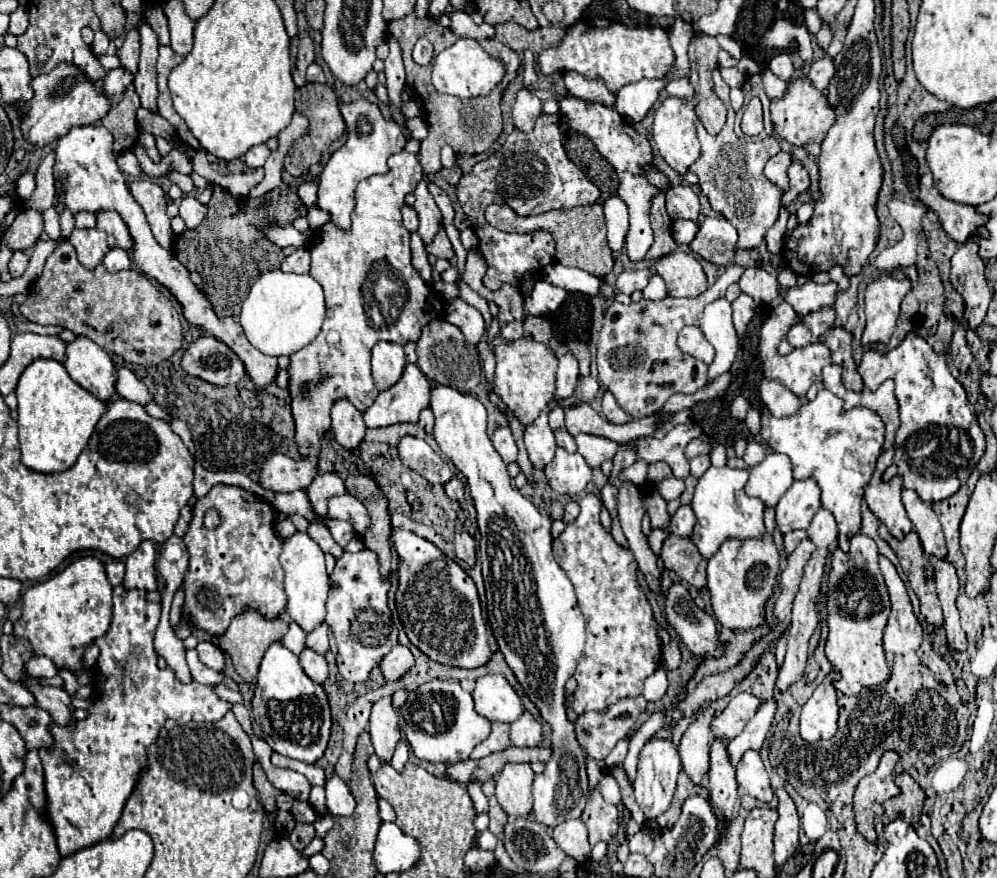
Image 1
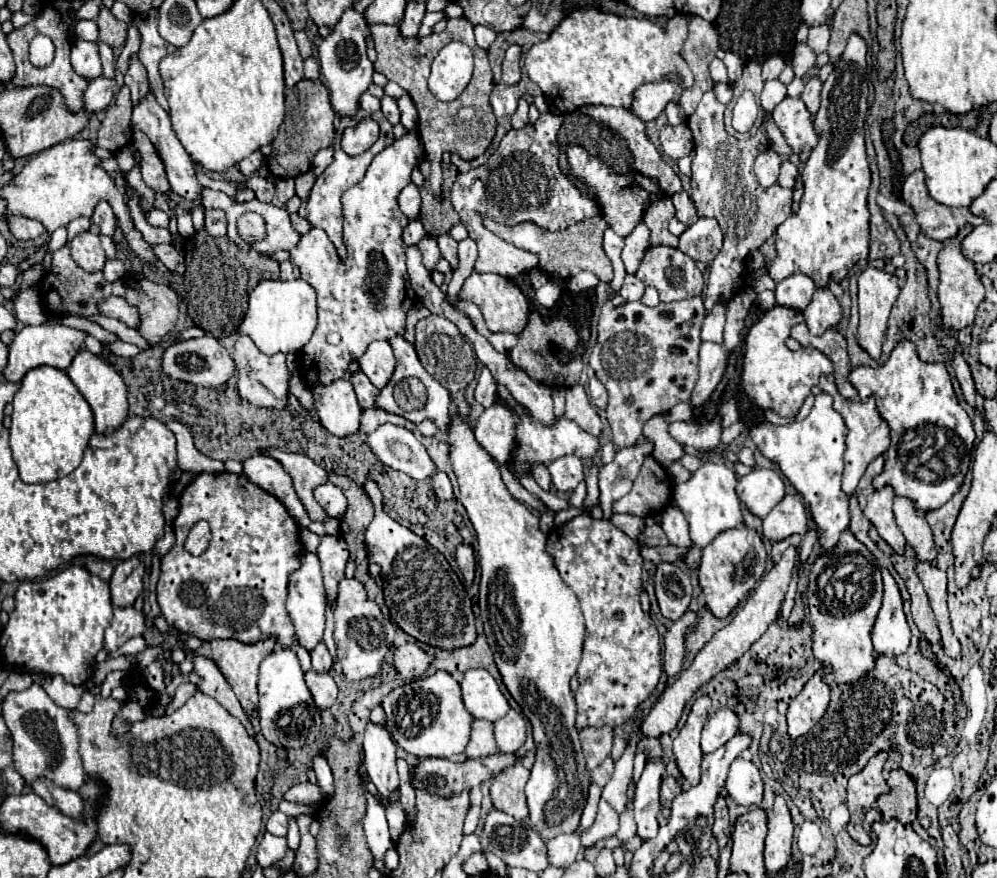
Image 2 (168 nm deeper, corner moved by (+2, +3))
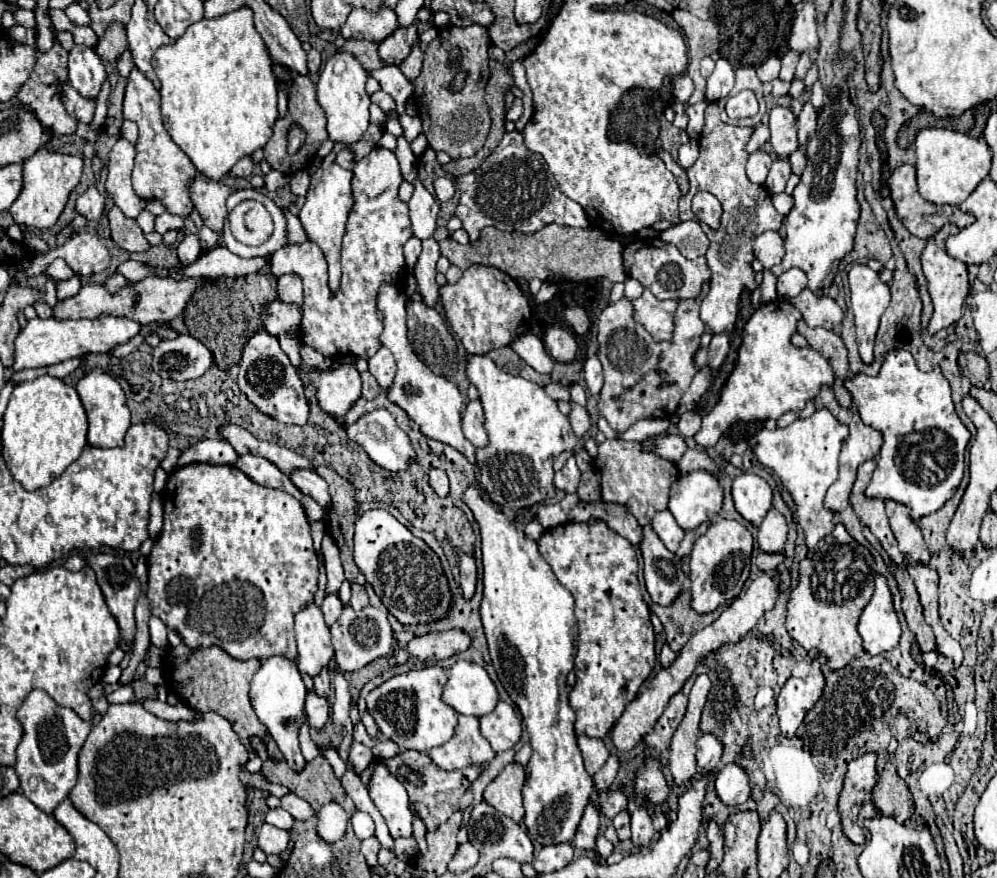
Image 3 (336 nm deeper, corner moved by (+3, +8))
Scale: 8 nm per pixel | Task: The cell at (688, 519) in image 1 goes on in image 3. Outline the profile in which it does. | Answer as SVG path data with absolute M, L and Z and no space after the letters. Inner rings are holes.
M668 509L660 511L654 515L652 519L652 527L656 531L656 535L662 539L662 543L670 549L670 551L676 551L680 541L684 539L684 529L676 523L676 519L672 517L672 513Z

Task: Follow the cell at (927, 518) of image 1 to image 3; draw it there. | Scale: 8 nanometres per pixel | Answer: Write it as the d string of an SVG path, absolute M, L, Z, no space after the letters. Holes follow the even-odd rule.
M892 499L886 501L886 515L890 519L890 527L898 539L898 547L904 555L910 557L910 563L928 563L930 551L924 543L922 531L918 523L910 517L910 507L896 503Z

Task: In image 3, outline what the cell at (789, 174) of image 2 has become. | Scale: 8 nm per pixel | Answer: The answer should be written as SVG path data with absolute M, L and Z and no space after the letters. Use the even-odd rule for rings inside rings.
M786 157L776 159L774 165L772 165L772 169L770 169L770 173L768 173L768 179L766 179L766 183L764 183L766 191L768 191L770 195L782 193L784 187L786 187L786 181L788 181L788 177L790 177L790 173L792 173L790 161L788 161Z

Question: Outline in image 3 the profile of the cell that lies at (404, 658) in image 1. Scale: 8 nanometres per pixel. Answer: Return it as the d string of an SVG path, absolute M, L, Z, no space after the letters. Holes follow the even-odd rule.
M450 631L450 633L428 633L422 637L414 637L406 651L408 657L416 657L422 663L436 663L442 659L450 659L456 653L466 651L470 645L470 637L464 631Z

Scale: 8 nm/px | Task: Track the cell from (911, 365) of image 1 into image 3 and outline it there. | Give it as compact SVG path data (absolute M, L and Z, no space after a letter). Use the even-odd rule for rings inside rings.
M894 349L886 355L876 377L856 373L844 385L852 393L862 421L878 429L884 437L878 467L866 489L866 497L904 503L912 509L910 515L914 519L938 511L962 481L964 451L970 441L970 431L954 409L950 385L940 367L924 373L916 367L910 351Z

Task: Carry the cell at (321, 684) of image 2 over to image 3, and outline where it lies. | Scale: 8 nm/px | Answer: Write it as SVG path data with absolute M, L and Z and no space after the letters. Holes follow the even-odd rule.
M308 691L306 693L306 715L312 727L322 729L328 715L330 715L330 701L322 695L318 695L316 691Z

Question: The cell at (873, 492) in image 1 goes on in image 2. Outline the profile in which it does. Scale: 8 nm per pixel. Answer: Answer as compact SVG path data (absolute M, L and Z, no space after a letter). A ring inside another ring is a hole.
M883 456L875 458L867 466L867 470L865 470L865 474L863 474L863 478L861 478L859 486L857 486L859 506L861 506L863 514L869 518L869 522L877 528L879 536L893 548L893 552L903 554L905 538L903 538L903 534L901 534L901 530L899 530L899 526L895 522L893 510L891 510L895 492L889 486L881 488L881 490L875 490L871 486L871 480L877 474L881 474L881 470L883 470Z

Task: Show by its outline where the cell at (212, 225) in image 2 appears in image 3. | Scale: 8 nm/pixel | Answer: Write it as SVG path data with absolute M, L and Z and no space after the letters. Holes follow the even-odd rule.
M202 227L200 229L200 233L198 233L198 237L200 237L200 243L202 243L202 249L208 249L208 247L214 247L218 241L220 241L220 235L218 235L218 231L214 231L214 229L210 229L210 227Z

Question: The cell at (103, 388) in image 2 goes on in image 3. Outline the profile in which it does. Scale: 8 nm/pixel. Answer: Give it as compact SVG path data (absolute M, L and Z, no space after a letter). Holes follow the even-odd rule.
M92 369L78 379L76 391L82 399L82 405L88 417L88 443L98 445L98 447L122 445L124 433L130 427L130 409L126 405L126 395L120 383L104 369Z

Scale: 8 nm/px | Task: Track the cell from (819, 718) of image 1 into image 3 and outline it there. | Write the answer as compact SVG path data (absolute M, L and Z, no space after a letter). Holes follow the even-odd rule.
M816 661L812 663L812 669L804 679L790 677L790 681L786 681L786 685L782 687L776 699L780 731L784 737L794 737L806 713L822 697L822 691L824 691L824 675Z

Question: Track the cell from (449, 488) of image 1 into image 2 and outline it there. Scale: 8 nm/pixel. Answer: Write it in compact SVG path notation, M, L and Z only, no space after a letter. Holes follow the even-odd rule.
M435 472L433 474L433 490L435 490L437 498L441 498L441 500L451 500L453 498L453 486L451 486L445 472Z

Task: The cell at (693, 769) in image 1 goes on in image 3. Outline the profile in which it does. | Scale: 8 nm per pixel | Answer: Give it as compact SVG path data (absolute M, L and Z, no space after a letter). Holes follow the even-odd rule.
M698 675L692 691L686 715L678 725L672 745L670 745L670 771L676 785L686 785L698 771L696 765L696 737L700 733L700 715L706 705L710 693L710 679L706 675Z

